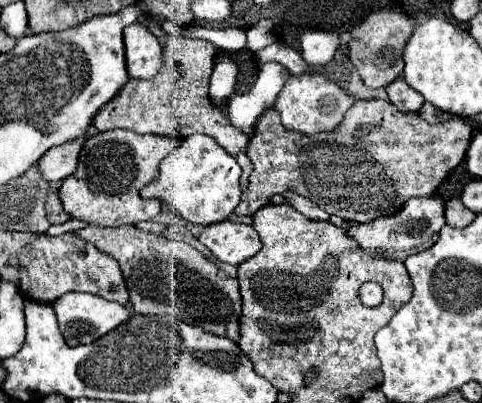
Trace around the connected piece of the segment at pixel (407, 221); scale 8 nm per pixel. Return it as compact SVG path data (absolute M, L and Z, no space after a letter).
M440 197L408 199L396 215L380 217L380 219L374 219L372 223L352 223L352 221L340 219L336 215L331 215L329 221L334 223L336 227L344 229L344 233L348 233L348 237L354 239L358 243L358 247L362 251L366 251L372 259L394 257L396 253L410 251L410 249L430 241L432 235L438 233L446 225L446 221L444 221L444 201Z

